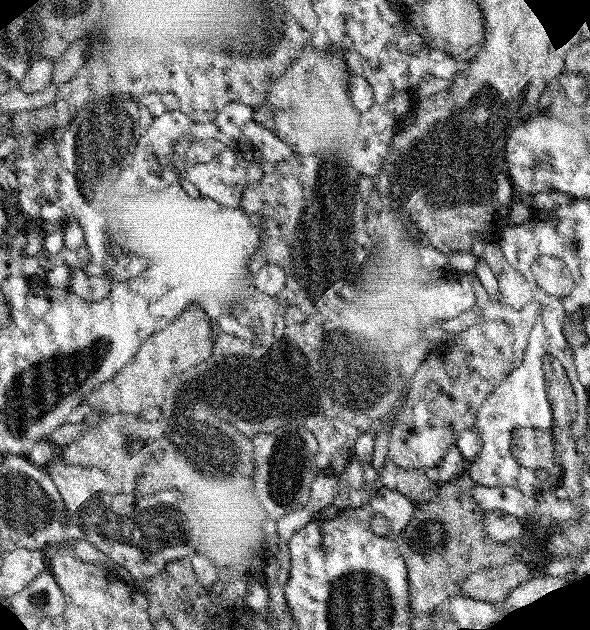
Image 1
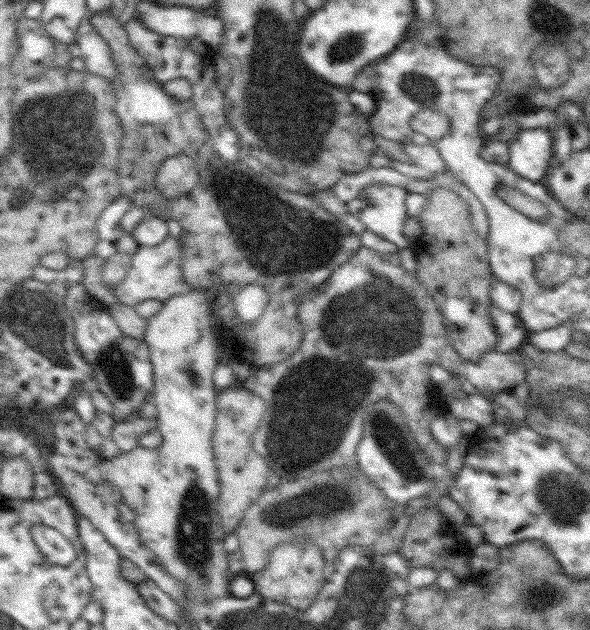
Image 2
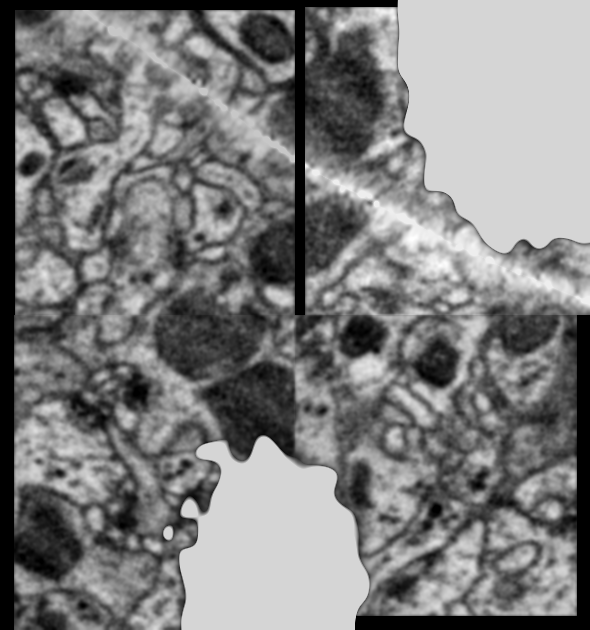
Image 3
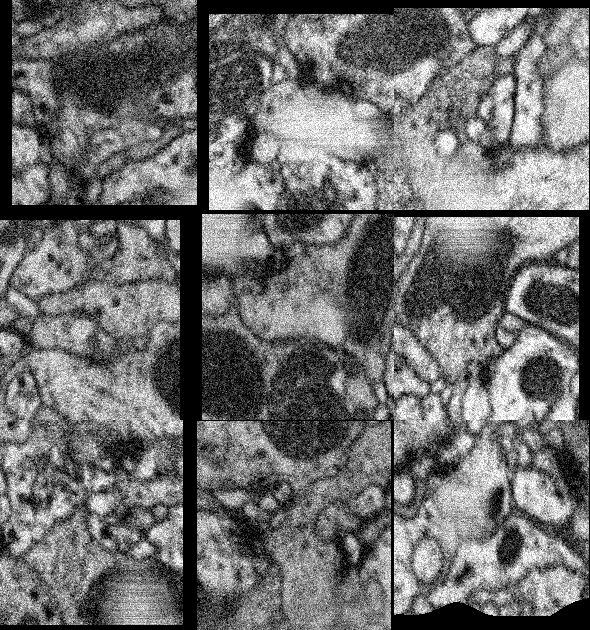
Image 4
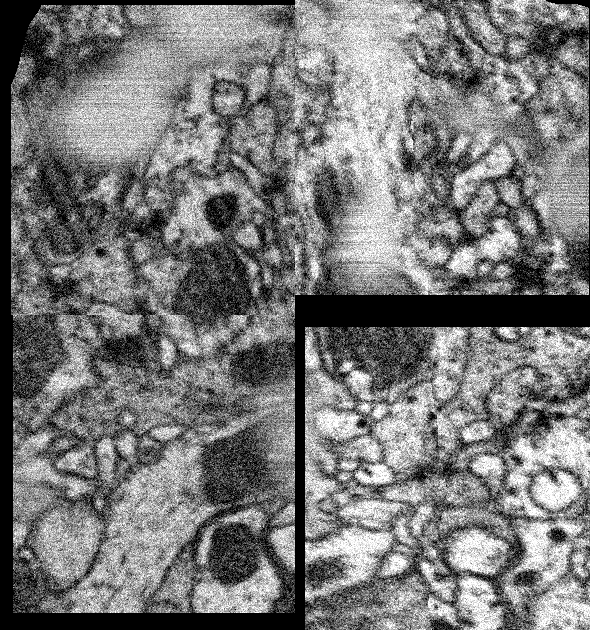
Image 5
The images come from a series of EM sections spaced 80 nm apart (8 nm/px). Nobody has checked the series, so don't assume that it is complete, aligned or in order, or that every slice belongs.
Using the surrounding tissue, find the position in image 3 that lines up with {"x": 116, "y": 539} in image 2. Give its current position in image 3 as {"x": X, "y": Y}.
{"x": 445, "y": 537}

